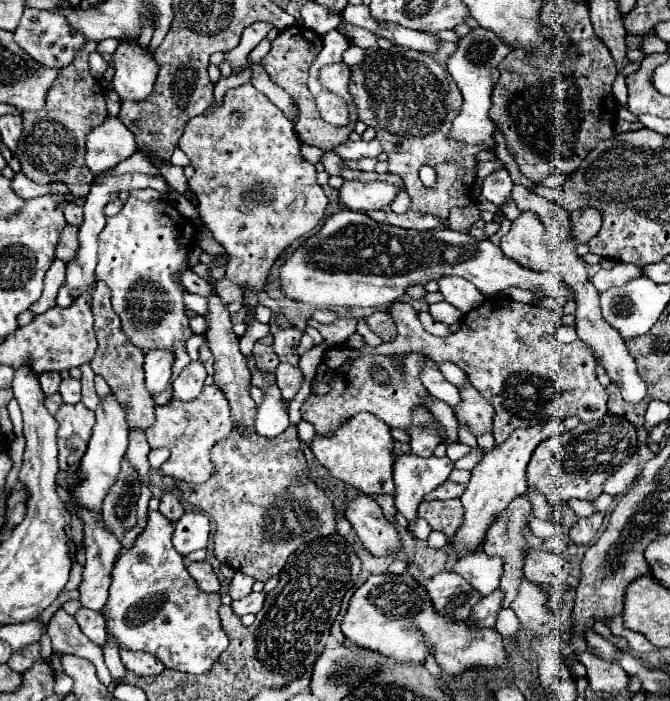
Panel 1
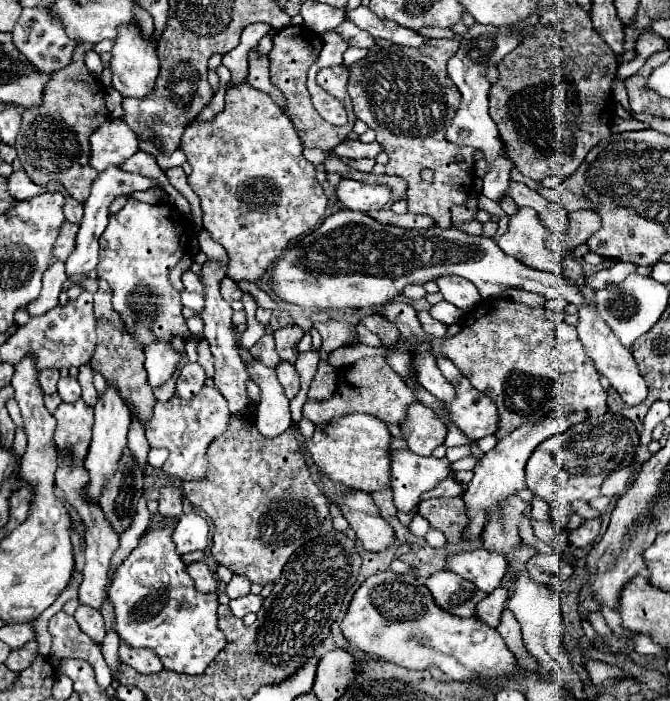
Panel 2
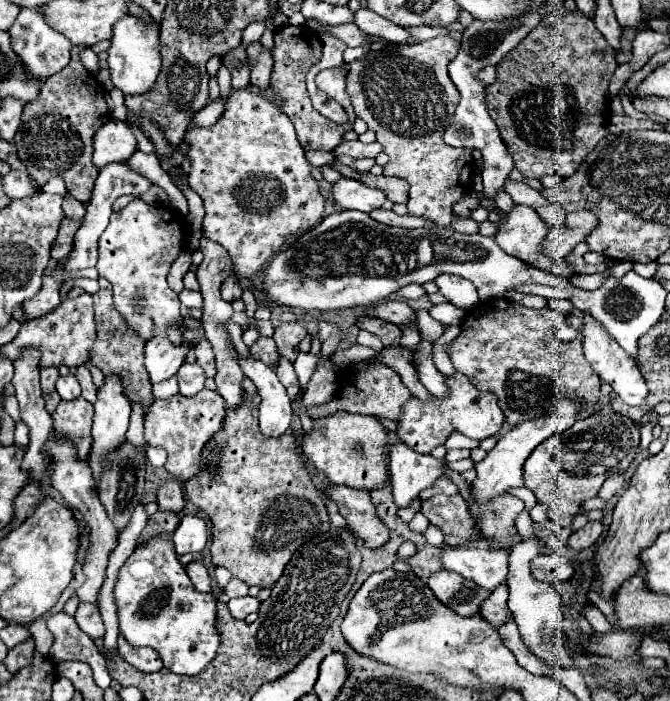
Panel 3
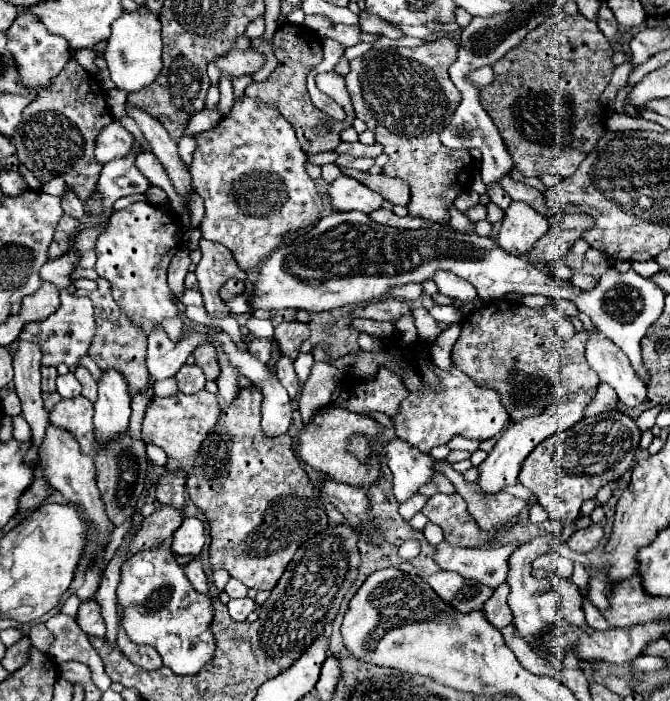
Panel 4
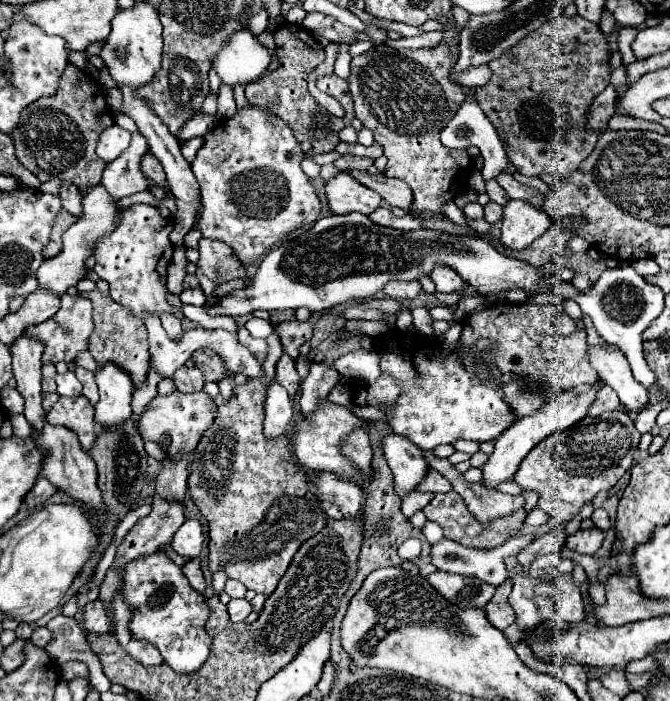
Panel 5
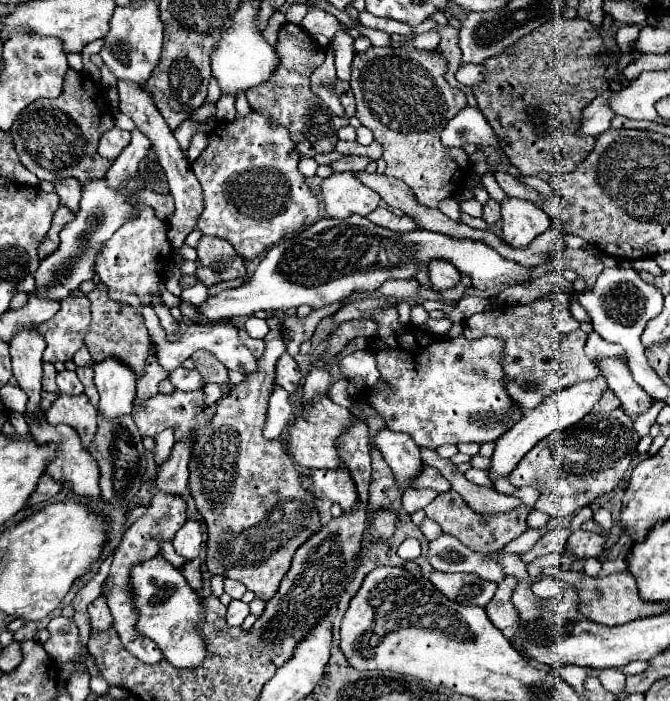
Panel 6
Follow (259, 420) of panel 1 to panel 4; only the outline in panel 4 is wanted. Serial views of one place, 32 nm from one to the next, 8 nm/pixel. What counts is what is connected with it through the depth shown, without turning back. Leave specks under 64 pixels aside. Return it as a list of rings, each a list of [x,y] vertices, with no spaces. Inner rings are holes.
[[[220,334],[218,340],[222,342],[224,352],[228,354],[230,362],[240,370],[242,376],[250,378],[262,392],[262,432],[266,436],[280,436],[290,428],[292,422],[292,404],[288,398],[288,392],[276,378],[268,366],[264,366],[260,360],[252,358],[252,354],[242,352],[236,348],[232,338],[228,334]]]

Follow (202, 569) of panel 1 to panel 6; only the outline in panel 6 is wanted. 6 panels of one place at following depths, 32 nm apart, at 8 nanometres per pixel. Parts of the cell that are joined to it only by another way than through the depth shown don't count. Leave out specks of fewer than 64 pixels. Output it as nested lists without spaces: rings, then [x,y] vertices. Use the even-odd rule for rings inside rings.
[[[194,558],[194,560],[188,560],[182,568],[182,574],[184,574],[184,578],[188,580],[188,584],[196,590],[196,592],[200,592],[202,590],[202,572],[200,572],[200,560],[198,558]]]

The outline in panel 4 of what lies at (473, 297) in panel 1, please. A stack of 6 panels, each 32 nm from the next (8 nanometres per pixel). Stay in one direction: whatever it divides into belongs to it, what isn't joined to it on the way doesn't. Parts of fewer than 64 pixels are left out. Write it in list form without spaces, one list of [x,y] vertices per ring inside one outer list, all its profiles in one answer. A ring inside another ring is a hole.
[[[442,270],[436,272],[434,282],[436,282],[440,294],[456,300],[456,306],[464,306],[464,304],[474,302],[478,298],[476,288],[468,280],[460,278],[460,276],[452,274],[452,272],[442,272]]]

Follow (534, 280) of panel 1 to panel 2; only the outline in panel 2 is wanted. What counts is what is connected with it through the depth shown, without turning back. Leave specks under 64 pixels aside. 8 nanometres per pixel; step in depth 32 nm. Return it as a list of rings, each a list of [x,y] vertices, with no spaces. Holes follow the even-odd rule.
[[[340,210],[328,216],[318,230],[304,236],[300,244],[294,248],[284,250],[278,262],[274,262],[272,274],[272,290],[286,302],[300,304],[314,310],[328,310],[328,308],[366,308],[366,306],[384,306],[392,302],[396,296],[402,294],[404,286],[408,284],[426,284],[440,276],[456,274],[470,280],[484,300],[498,298],[508,288],[520,288],[528,292],[542,294],[544,298],[564,298],[576,306],[582,304],[580,292],[574,286],[568,286],[562,276],[552,272],[532,270],[516,262],[516,258],[508,258],[500,246],[486,236],[470,236],[456,228],[426,228],[426,230],[404,230],[396,226],[386,226],[376,222],[364,212]]]

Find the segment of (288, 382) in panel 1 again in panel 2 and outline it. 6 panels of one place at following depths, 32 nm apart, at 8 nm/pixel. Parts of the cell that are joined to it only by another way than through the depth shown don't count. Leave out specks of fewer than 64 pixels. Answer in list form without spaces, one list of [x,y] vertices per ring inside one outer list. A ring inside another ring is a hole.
[[[280,362],[276,366],[276,376],[278,376],[280,386],[284,388],[284,396],[288,400],[292,400],[300,390],[300,376],[298,376],[296,368],[292,364],[288,364],[288,362]]]

